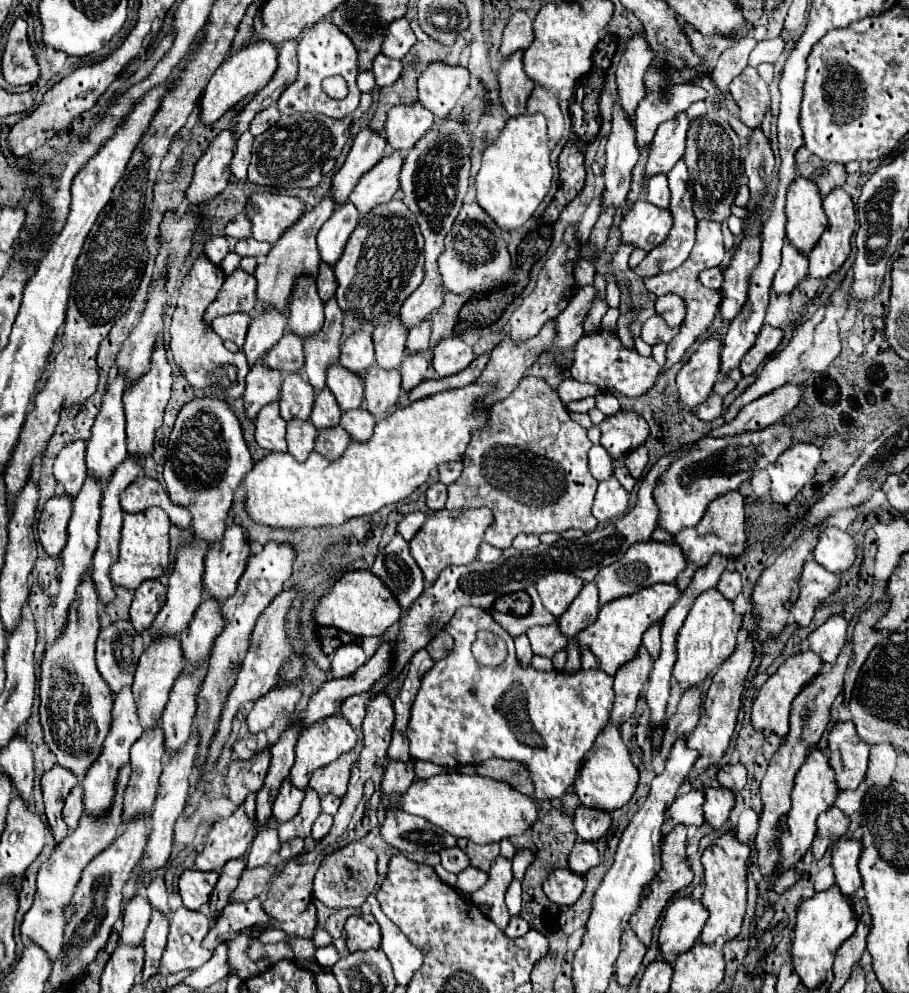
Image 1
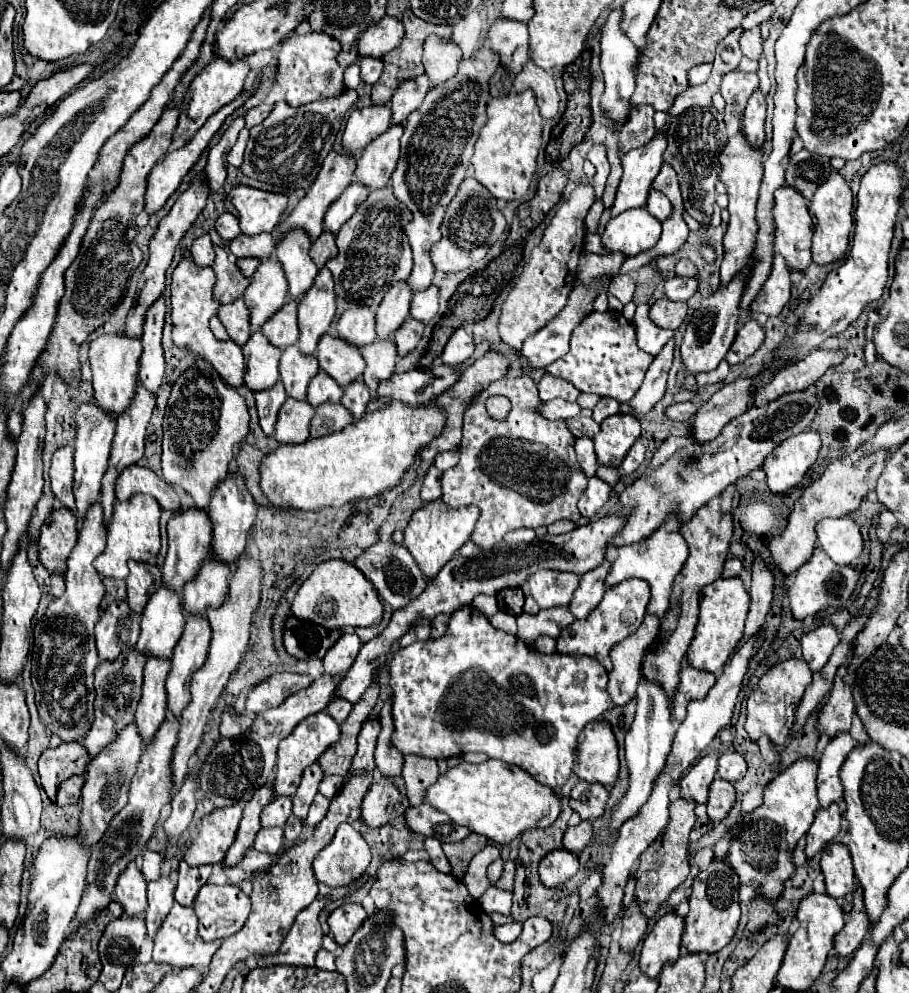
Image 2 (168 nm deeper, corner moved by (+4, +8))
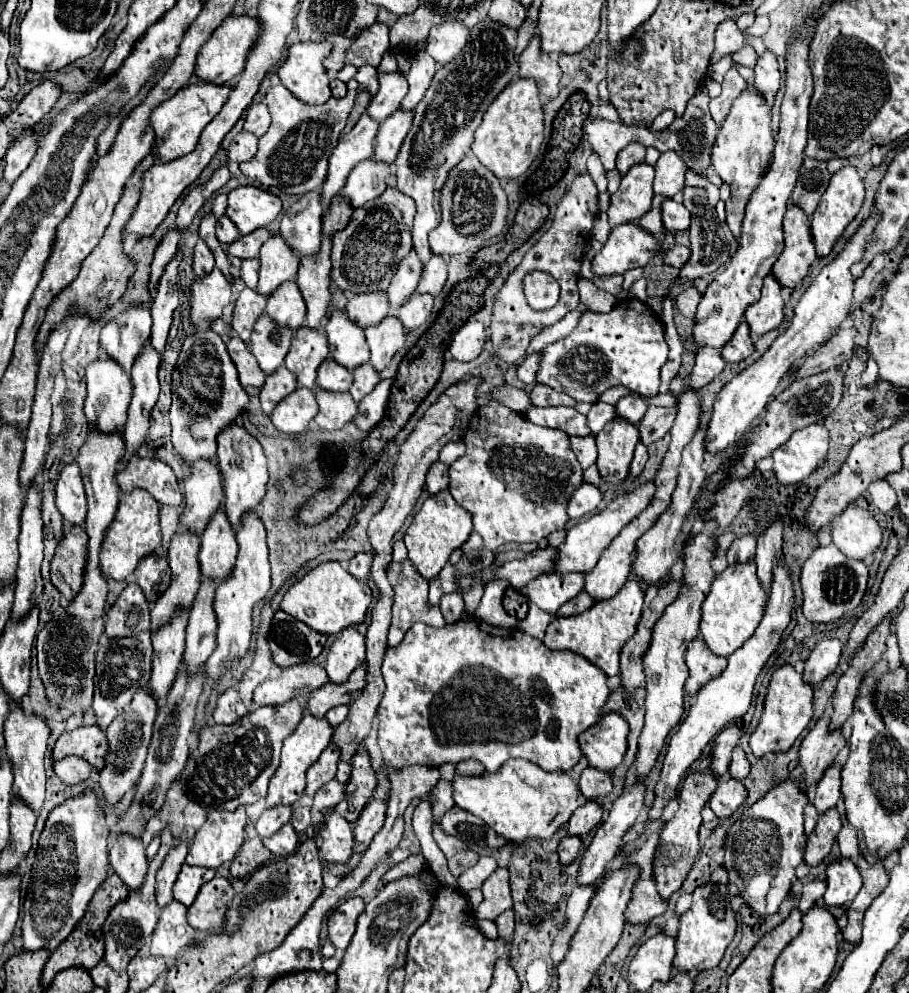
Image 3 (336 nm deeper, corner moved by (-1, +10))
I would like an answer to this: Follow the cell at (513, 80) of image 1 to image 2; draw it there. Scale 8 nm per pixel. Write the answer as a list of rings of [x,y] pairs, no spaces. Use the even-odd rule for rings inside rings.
[[[497,18],[489,28],[487,46],[501,56],[501,64],[517,74],[529,60],[529,34],[527,24],[511,22],[509,18]]]

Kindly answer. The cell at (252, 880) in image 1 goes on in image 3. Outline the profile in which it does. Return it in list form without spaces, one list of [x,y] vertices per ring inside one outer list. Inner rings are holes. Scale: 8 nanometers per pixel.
[[[250,834],[246,838],[246,842],[242,844],[242,848],[238,850],[238,854],[234,856],[234,860],[230,864],[230,874],[234,878],[246,878],[248,874],[252,874],[260,866],[264,866],[270,858],[272,858],[272,854],[262,844],[262,838]]]

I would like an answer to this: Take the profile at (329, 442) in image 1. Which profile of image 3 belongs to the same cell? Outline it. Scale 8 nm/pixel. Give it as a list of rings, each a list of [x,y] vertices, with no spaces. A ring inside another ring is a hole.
[[[314,388],[314,394],[320,406],[320,412],[314,418],[314,422],[322,430],[342,430],[358,414],[358,404],[354,404],[348,392],[338,394],[338,392],[322,392],[320,388]]]

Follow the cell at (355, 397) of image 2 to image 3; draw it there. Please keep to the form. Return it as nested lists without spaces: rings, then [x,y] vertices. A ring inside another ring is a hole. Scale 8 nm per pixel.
[[[362,364],[362,368],[354,370],[354,384],[350,386],[350,396],[354,398],[354,402],[360,402],[364,396],[368,396],[374,386],[380,382],[378,372],[374,372],[370,368],[370,364]]]

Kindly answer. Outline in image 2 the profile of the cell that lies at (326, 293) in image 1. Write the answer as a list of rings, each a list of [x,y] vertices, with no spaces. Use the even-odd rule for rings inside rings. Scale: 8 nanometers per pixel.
[[[327,230],[321,232],[321,238],[317,238],[317,242],[311,244],[311,258],[313,262],[323,268],[325,262],[333,256],[337,256],[337,246],[335,246],[335,234],[329,234]]]

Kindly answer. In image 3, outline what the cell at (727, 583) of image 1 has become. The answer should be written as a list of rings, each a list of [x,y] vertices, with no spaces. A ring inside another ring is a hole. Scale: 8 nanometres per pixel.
[[[742,536],[738,540],[732,542],[730,550],[728,550],[728,564],[744,564],[748,560],[754,560],[754,552],[756,552],[756,538],[754,536]]]

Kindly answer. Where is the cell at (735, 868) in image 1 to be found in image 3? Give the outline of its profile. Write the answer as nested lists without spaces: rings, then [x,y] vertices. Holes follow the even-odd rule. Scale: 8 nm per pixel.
[[[704,882],[692,892],[692,906],[680,916],[680,930],[676,934],[676,970],[708,970],[720,964],[724,950],[736,934],[736,914],[730,908],[728,888],[714,882]]]

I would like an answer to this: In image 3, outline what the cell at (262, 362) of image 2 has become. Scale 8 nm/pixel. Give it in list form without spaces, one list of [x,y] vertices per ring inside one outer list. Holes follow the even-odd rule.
[[[262,314],[252,332],[250,352],[256,356],[260,368],[270,374],[284,364],[284,356],[290,350],[290,340],[292,334],[288,328],[280,328],[274,320]]]

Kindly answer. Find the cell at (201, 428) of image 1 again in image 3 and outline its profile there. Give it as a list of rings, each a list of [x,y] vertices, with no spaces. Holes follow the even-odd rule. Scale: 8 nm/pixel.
[[[196,330],[192,336],[188,336],[182,344],[182,352],[178,356],[174,374],[172,374],[172,408],[170,408],[170,420],[172,420],[172,444],[174,450],[180,454],[180,458],[188,464],[196,460],[214,460],[216,456],[216,436],[234,424],[244,412],[246,404],[250,402],[246,390],[238,382],[238,372],[234,368],[234,362],[230,360],[226,346],[214,330]]]

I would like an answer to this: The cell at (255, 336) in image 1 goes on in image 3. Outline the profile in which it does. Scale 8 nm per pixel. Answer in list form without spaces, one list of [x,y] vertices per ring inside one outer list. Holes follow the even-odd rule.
[[[276,234],[260,250],[260,280],[256,292],[270,296],[280,284],[296,280],[300,260],[286,248],[286,242]]]

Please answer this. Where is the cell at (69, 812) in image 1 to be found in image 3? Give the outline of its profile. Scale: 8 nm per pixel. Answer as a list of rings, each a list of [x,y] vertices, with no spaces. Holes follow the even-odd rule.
[[[70,756],[66,760],[60,760],[58,764],[54,764],[54,772],[56,776],[66,784],[66,786],[74,786],[84,782],[90,776],[90,766],[84,760],[78,760],[76,756]]]

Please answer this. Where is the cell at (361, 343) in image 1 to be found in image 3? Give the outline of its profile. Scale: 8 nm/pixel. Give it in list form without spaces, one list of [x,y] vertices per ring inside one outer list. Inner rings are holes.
[[[384,292],[358,294],[346,306],[348,318],[360,328],[368,328],[372,324],[382,322],[388,316],[388,312],[390,312],[390,306]]]

